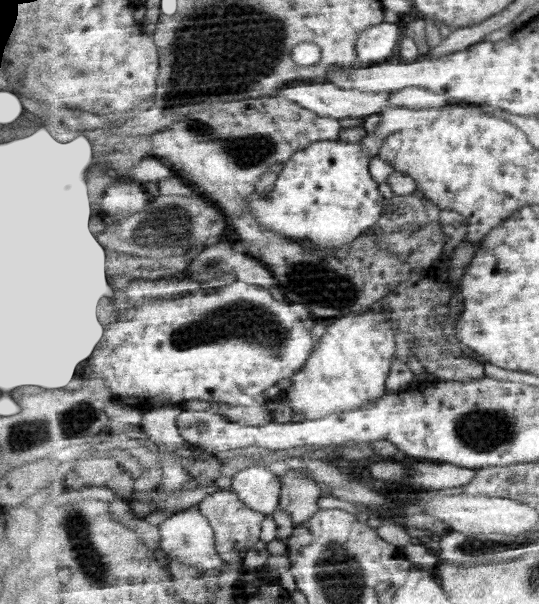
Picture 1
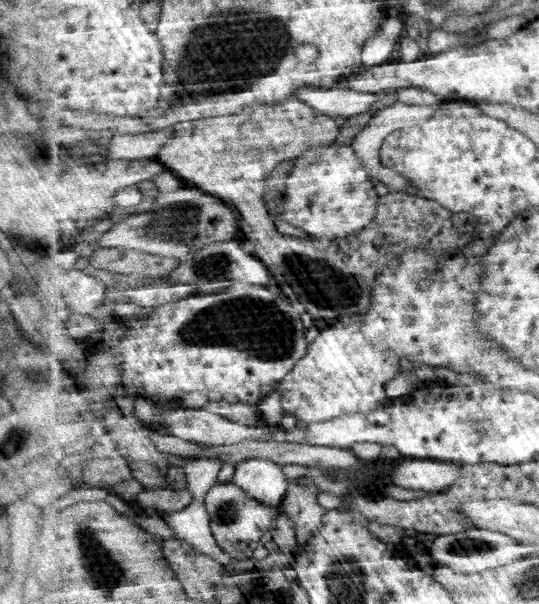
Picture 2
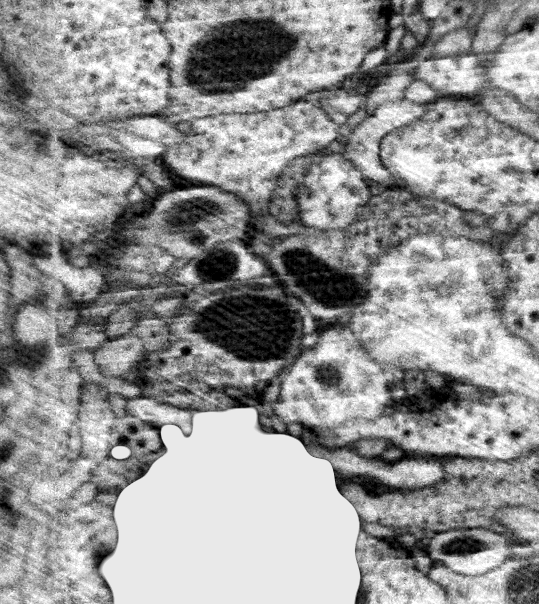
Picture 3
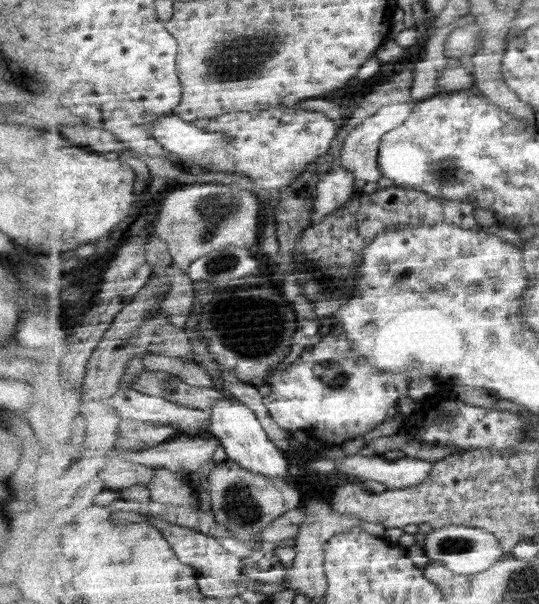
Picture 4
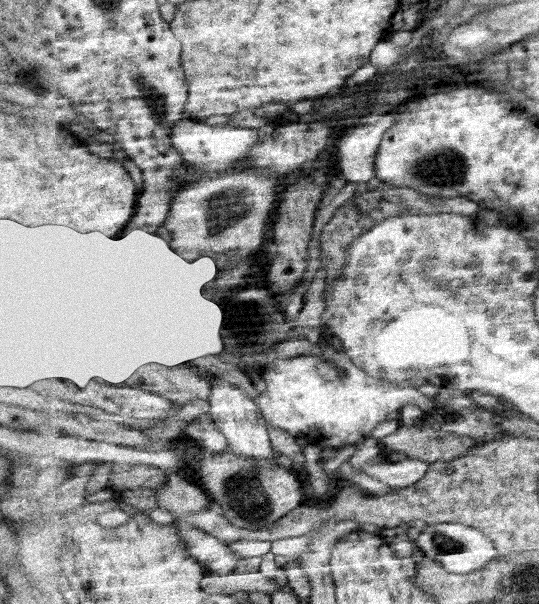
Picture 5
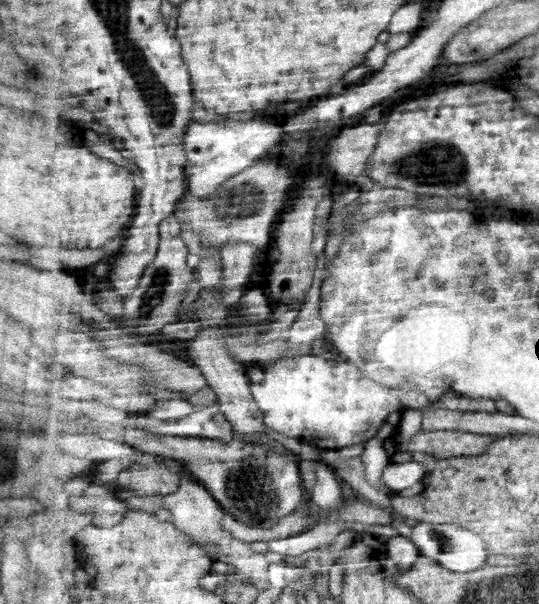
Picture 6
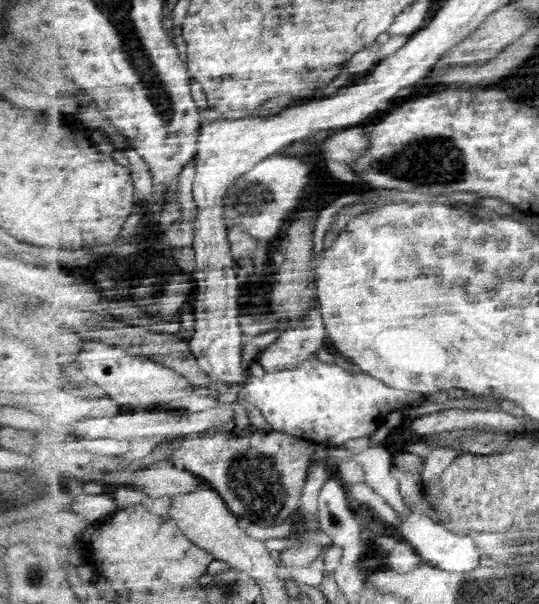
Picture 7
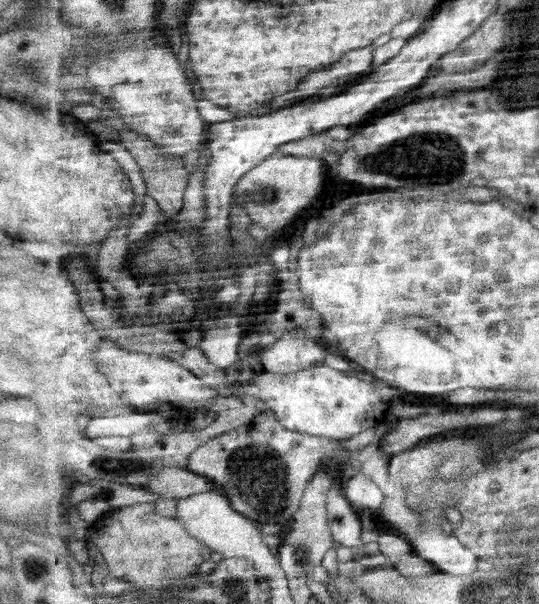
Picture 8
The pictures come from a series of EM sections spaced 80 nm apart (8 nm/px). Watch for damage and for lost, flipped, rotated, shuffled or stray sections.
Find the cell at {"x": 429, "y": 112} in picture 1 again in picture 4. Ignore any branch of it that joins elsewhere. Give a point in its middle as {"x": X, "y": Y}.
{"x": 361, "y": 153}

